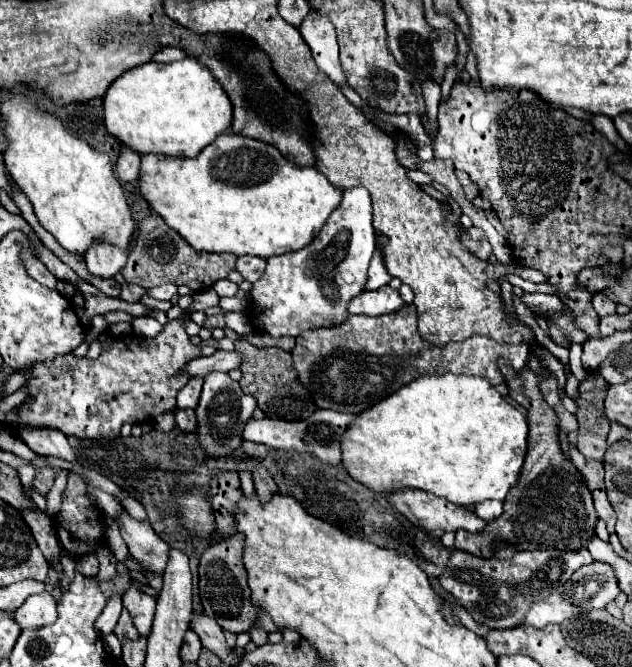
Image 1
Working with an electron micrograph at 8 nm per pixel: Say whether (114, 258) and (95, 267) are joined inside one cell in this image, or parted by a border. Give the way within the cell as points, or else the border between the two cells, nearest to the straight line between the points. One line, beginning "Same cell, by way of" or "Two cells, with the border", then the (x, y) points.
Same cell, by way of (96, 268)

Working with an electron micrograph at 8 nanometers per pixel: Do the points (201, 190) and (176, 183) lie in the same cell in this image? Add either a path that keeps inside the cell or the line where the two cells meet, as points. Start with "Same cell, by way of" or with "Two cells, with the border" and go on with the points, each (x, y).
Same cell, by way of (189, 185)

